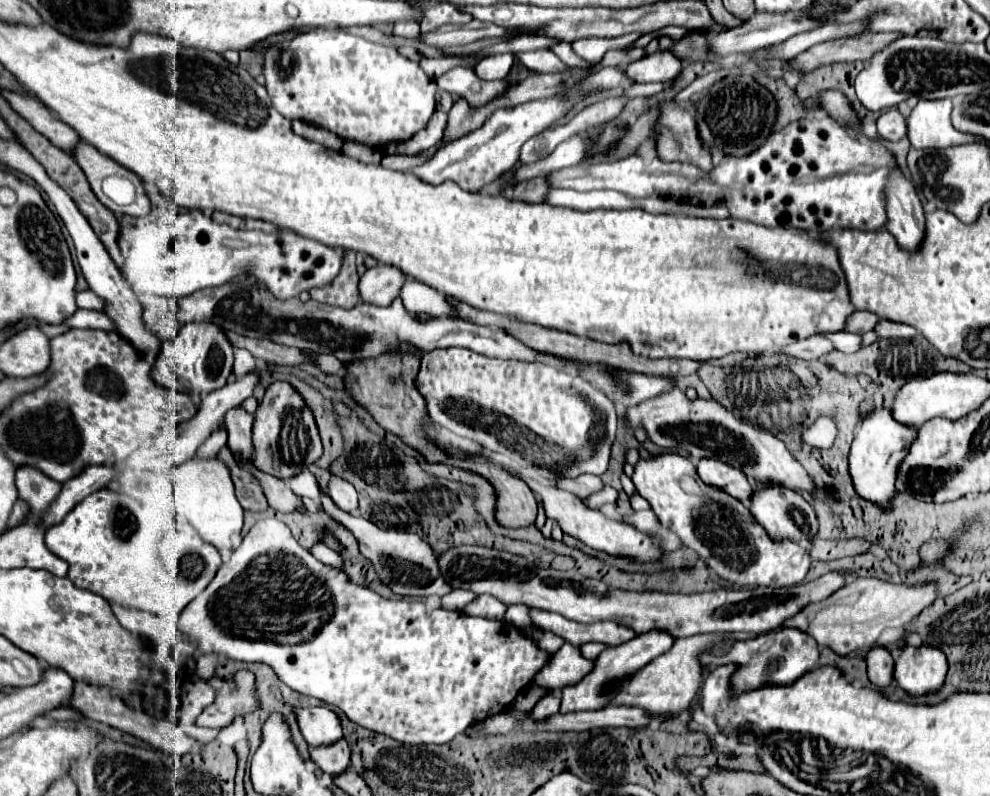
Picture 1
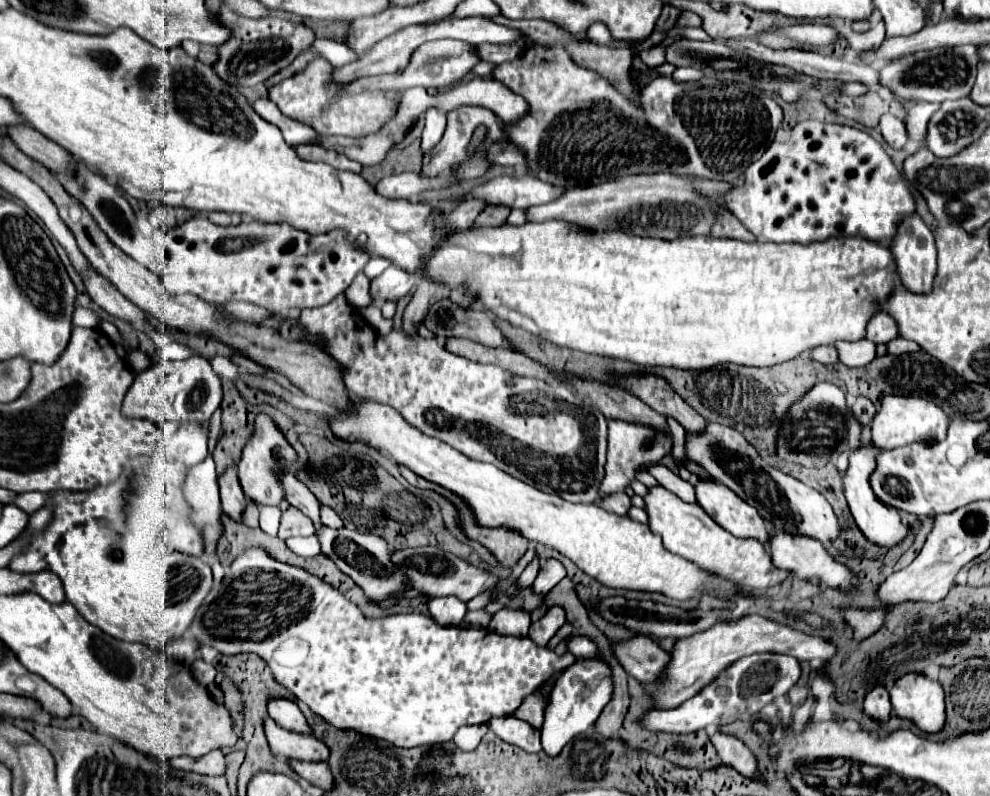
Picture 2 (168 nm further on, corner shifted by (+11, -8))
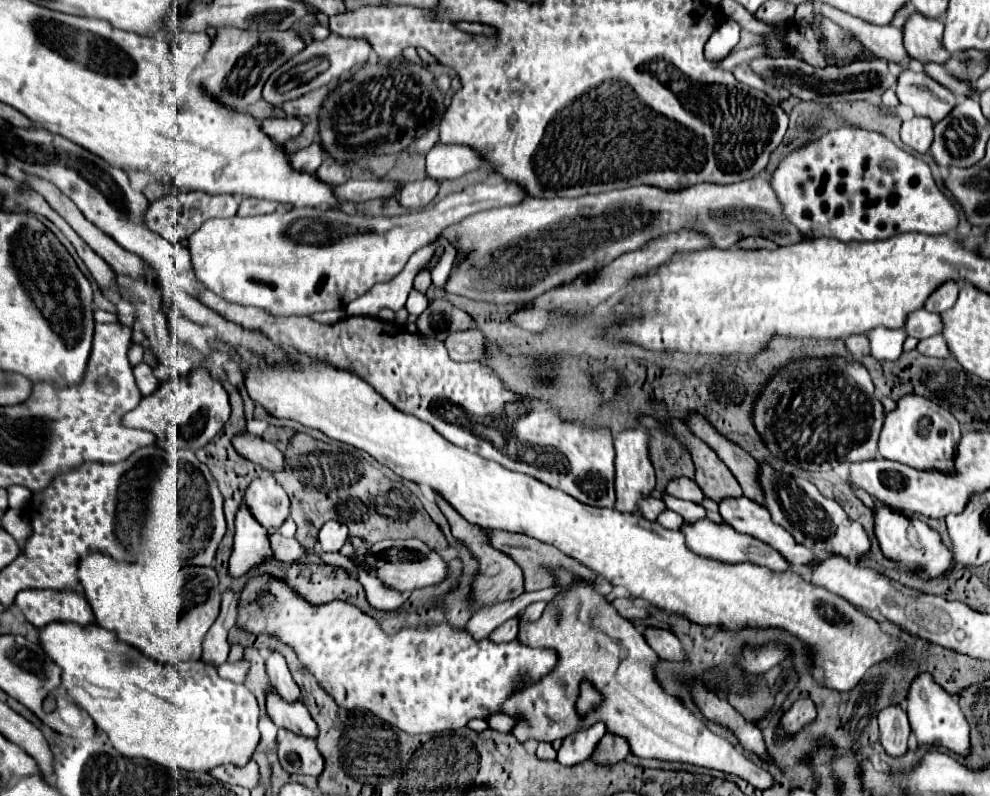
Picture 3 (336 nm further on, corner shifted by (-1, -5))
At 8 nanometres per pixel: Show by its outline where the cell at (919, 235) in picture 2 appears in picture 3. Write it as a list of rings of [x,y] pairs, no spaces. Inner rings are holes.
[[[952,281],[944,283],[942,287],[938,287],[930,295],[930,299],[926,301],[926,309],[928,311],[936,311],[936,313],[944,313],[944,311],[952,309],[954,303],[956,303],[956,299],[958,299],[958,291],[960,291],[958,283],[952,283]]]

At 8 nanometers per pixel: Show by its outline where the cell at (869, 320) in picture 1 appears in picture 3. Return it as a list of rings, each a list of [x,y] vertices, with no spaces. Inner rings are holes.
[[[921,308],[920,311],[914,311],[906,325],[904,325],[904,331],[910,335],[910,337],[916,337],[916,339],[928,339],[932,335],[940,335],[942,333],[942,317],[936,315],[936,313],[928,313],[926,309]]]

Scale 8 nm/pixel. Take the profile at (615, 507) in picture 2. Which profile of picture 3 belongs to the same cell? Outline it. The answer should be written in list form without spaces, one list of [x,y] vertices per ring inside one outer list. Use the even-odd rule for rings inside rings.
[[[648,497],[648,499],[642,499],[640,501],[640,511],[642,511],[642,517],[646,517],[648,521],[656,521],[658,515],[666,509],[664,501],[660,499],[654,499],[654,497]]]

